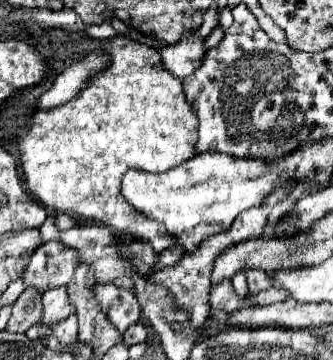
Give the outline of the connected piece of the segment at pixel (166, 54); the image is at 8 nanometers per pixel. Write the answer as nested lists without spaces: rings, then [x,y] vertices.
[[[187,33],[179,43],[161,47],[159,53],[161,53],[161,69],[175,75],[177,79],[185,79],[201,65],[205,49],[203,39],[199,35]]]

